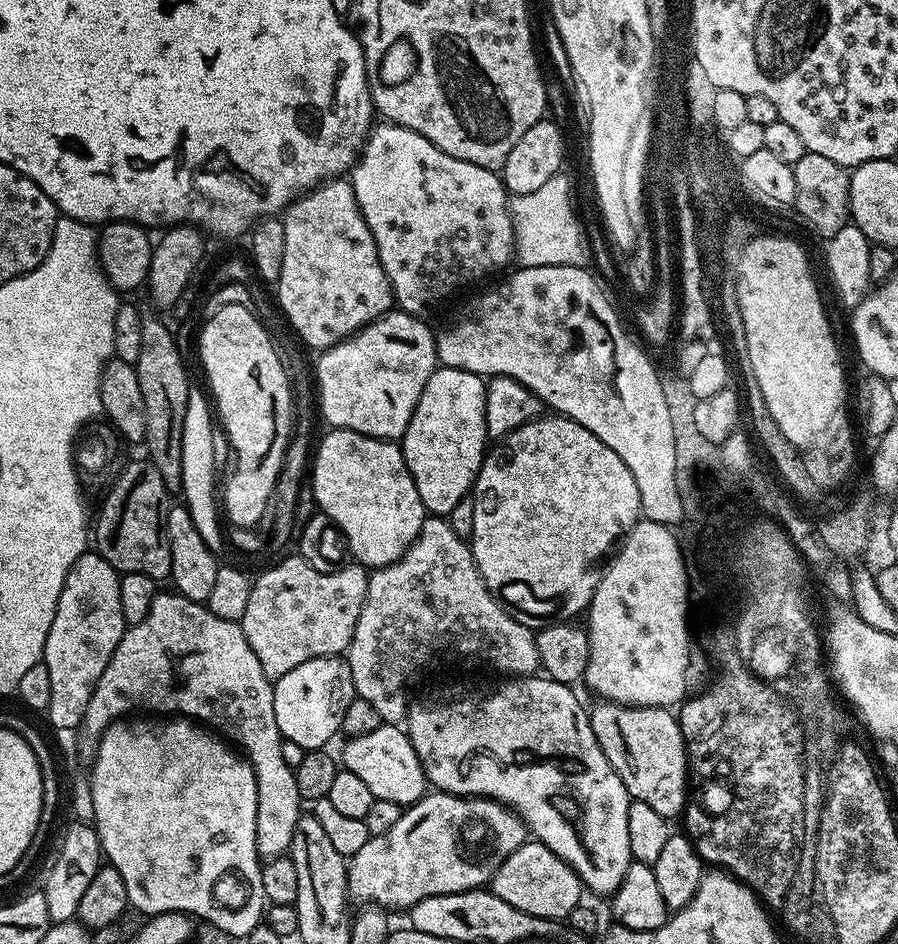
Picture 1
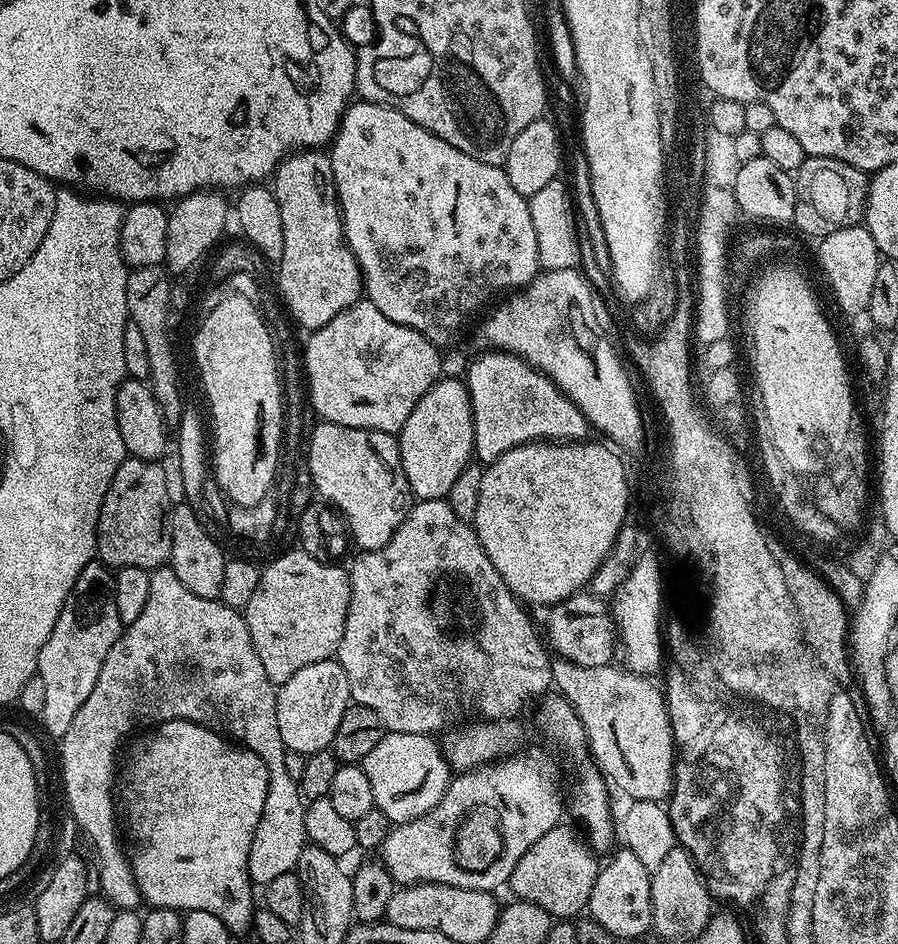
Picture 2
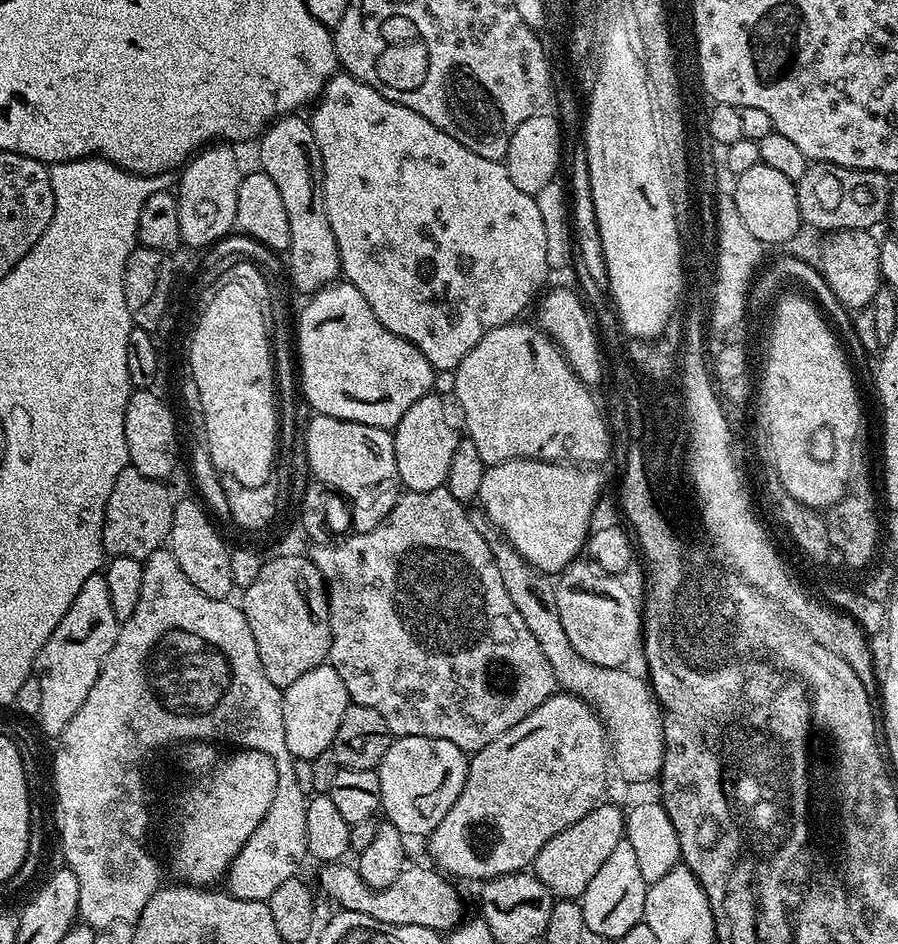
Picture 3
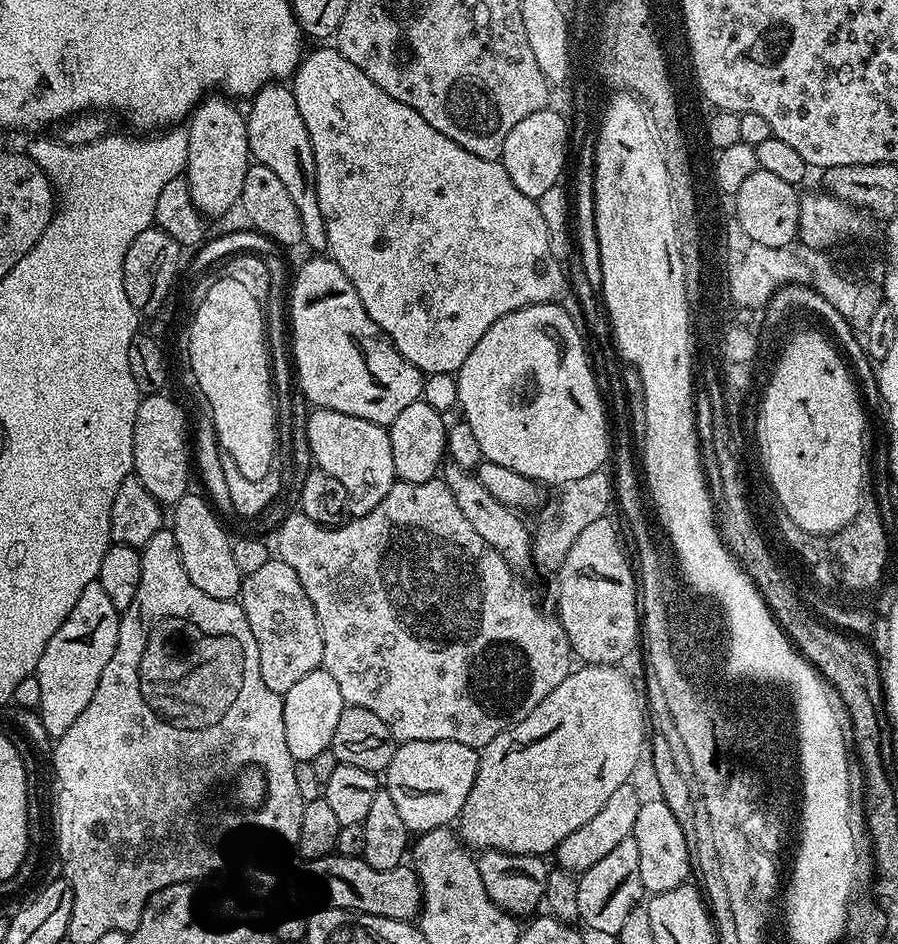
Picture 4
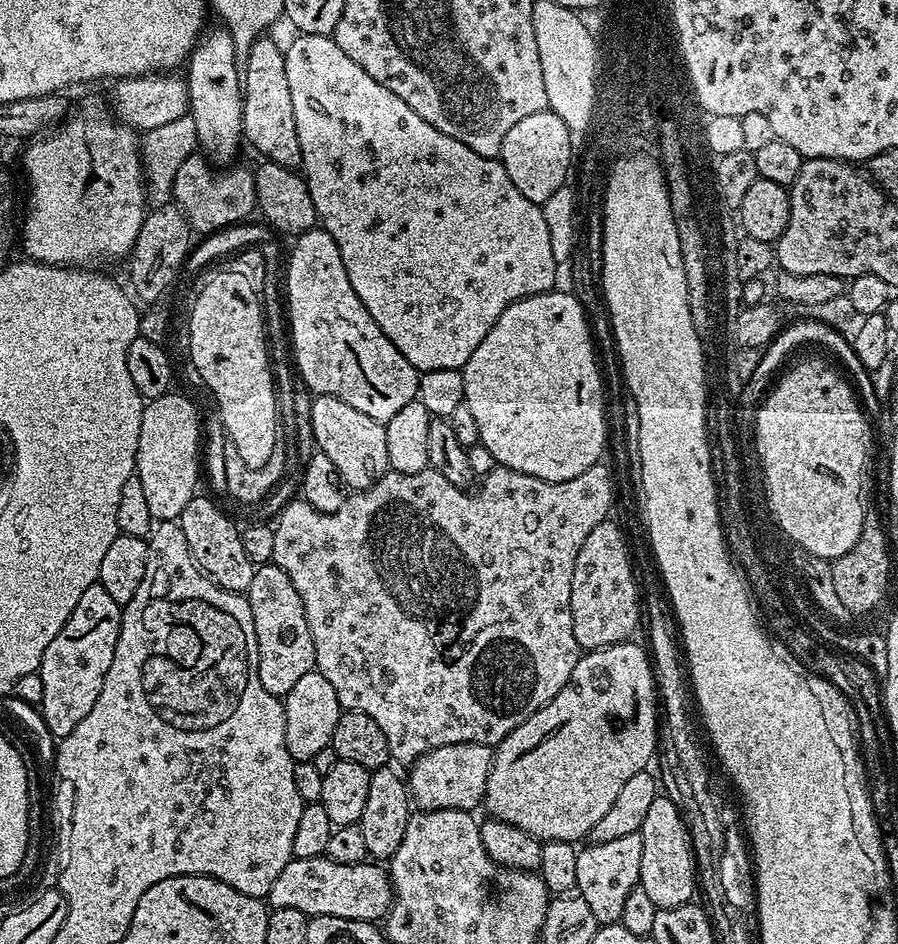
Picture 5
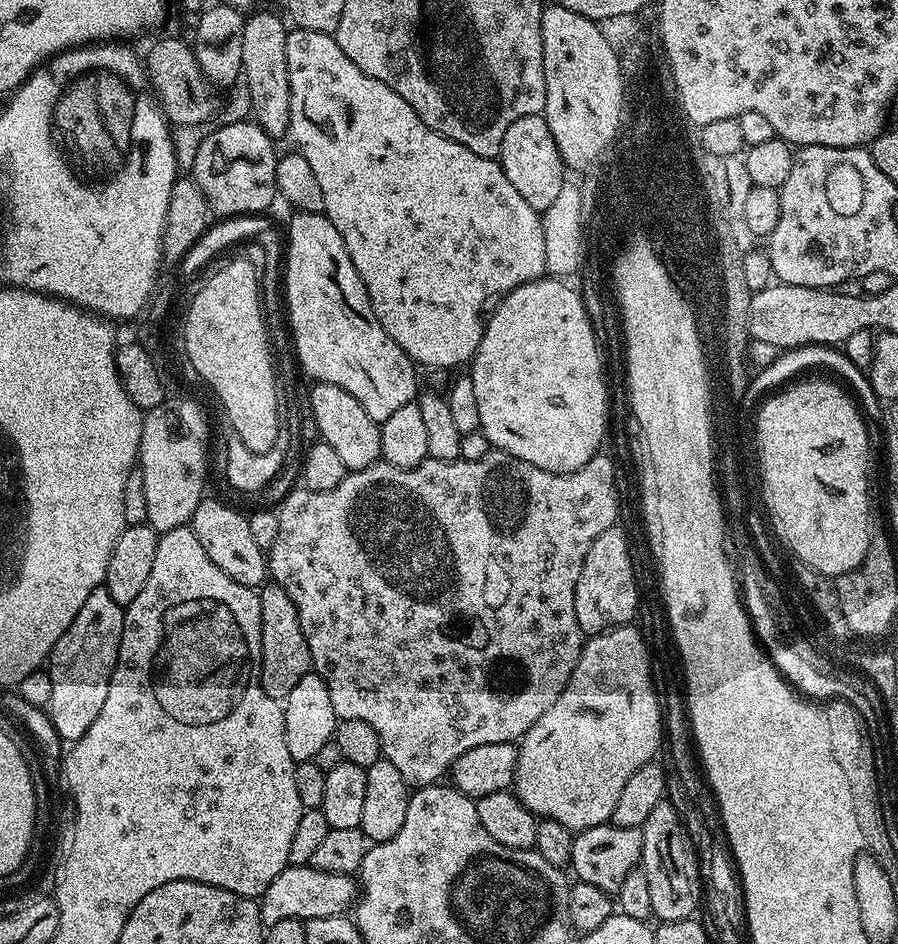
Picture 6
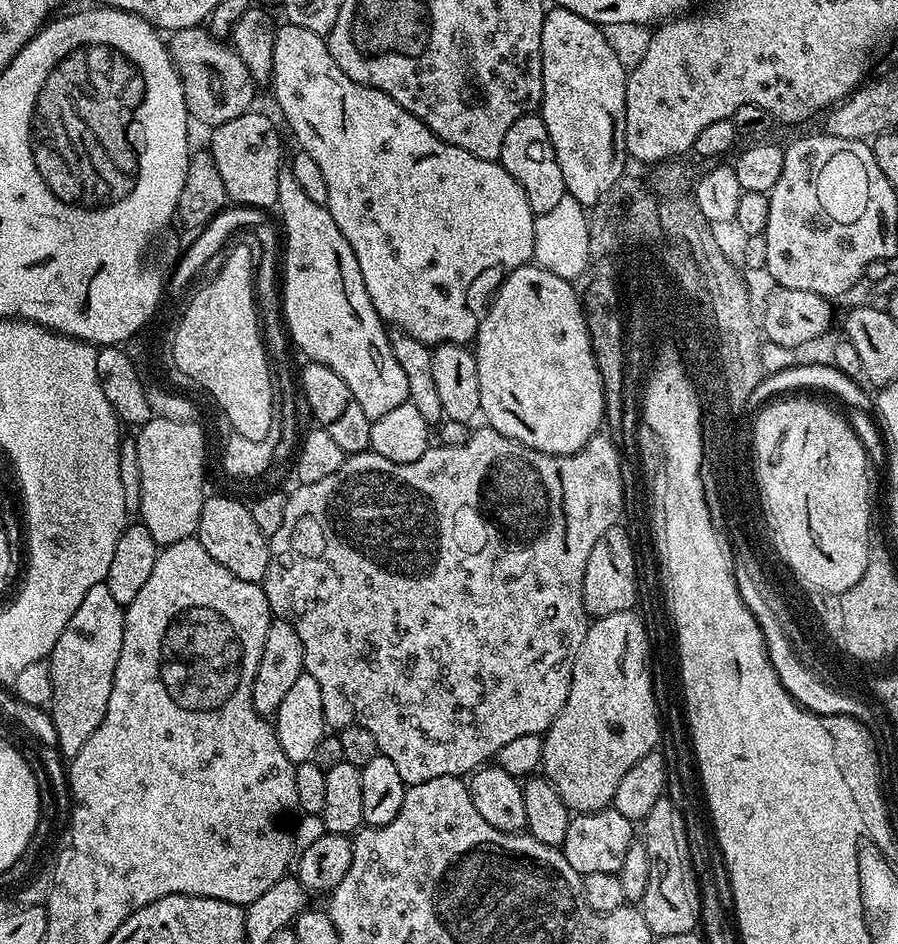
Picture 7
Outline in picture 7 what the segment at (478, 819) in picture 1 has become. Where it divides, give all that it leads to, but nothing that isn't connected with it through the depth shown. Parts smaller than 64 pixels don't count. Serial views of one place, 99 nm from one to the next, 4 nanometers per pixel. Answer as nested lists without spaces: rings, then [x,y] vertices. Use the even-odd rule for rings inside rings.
[[[635,611],[619,612],[618,614],[606,614],[605,616],[595,617],[589,623],[586,630],[586,638],[582,638],[582,646],[578,646],[578,654],[574,658],[574,670],[570,678],[570,694],[566,698],[566,706],[554,718],[554,722],[548,727],[548,731],[543,733],[542,739],[542,758],[540,759],[540,768],[543,775],[558,790],[562,802],[576,814],[581,812],[599,812],[600,809],[609,807],[614,798],[614,790],[618,790],[618,785],[622,782],[622,777],[638,762],[638,758],[646,758],[646,754],[657,751],[661,743],[662,734],[660,734],[660,724],[662,728],[662,712],[656,709],[656,696],[652,693],[652,668],[648,665],[648,632],[644,629],[642,621],[636,617]]]

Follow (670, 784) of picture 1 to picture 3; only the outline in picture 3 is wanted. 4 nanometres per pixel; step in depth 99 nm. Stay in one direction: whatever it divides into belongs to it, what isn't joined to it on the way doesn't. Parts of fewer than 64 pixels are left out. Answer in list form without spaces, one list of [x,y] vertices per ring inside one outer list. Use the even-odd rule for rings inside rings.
[[[475,511],[468,512],[470,522],[474,522],[474,530],[486,538],[490,554],[494,554],[496,559],[498,574],[502,574],[502,586],[506,586],[506,594],[510,594],[510,602],[514,602],[518,614],[522,614],[522,622],[526,622],[530,634],[538,638],[538,646],[542,646],[542,652],[554,670],[557,685],[567,695],[585,700],[589,708],[599,716],[608,734],[610,760],[615,771],[617,768],[628,780],[655,781],[664,761],[664,713],[652,693],[651,684],[643,675],[635,676],[628,672],[627,667],[607,668],[586,662],[586,658],[582,658],[582,654],[570,646],[566,630],[562,630],[555,583],[545,573],[527,564],[522,554],[518,554],[518,550],[514,550],[511,542],[504,537],[504,533],[488,521],[483,511]]]

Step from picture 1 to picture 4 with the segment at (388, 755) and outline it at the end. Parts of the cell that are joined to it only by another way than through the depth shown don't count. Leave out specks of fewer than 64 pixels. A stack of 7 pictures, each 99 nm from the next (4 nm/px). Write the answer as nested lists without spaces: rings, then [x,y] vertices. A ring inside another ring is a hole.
[[[405,740],[397,747],[394,758],[390,758],[386,769],[386,777],[388,776],[386,790],[390,798],[394,798],[394,806],[397,807],[402,822],[406,822],[409,833],[419,834],[442,828],[451,825],[459,817],[462,806],[466,802],[466,794],[470,794],[470,786],[474,786],[479,761],[479,751],[470,746],[462,746],[462,742],[450,742],[449,740],[410,742]]]

